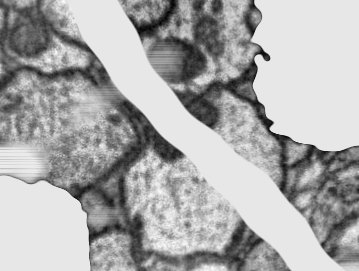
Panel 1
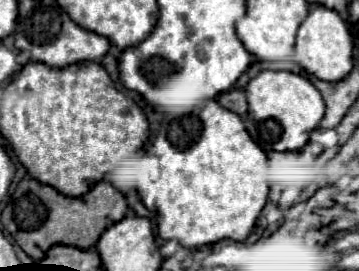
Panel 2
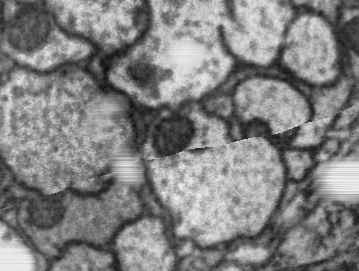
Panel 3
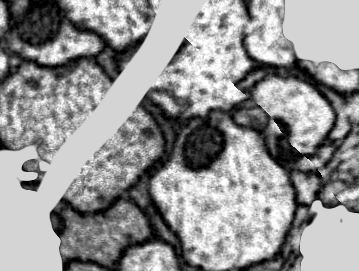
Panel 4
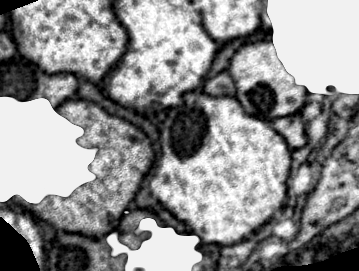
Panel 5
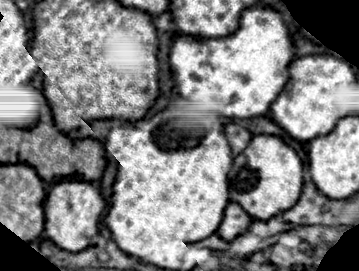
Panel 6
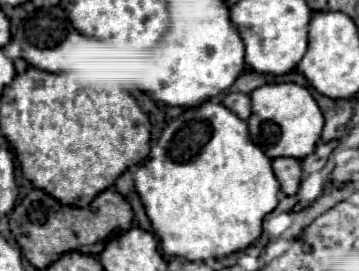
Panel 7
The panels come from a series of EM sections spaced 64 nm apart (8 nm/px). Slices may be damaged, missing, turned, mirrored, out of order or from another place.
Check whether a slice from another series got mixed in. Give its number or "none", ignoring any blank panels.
none

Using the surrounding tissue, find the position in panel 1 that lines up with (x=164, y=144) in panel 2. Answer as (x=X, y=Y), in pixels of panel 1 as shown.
(x=153, y=153)

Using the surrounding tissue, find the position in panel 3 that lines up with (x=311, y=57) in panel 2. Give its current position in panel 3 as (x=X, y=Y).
(x=297, y=60)

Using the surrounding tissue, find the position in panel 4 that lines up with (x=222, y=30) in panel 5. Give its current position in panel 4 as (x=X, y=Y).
(x=261, y=54)

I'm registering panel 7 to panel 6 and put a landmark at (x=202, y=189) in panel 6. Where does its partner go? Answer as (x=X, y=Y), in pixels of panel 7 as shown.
(x=242, y=166)

